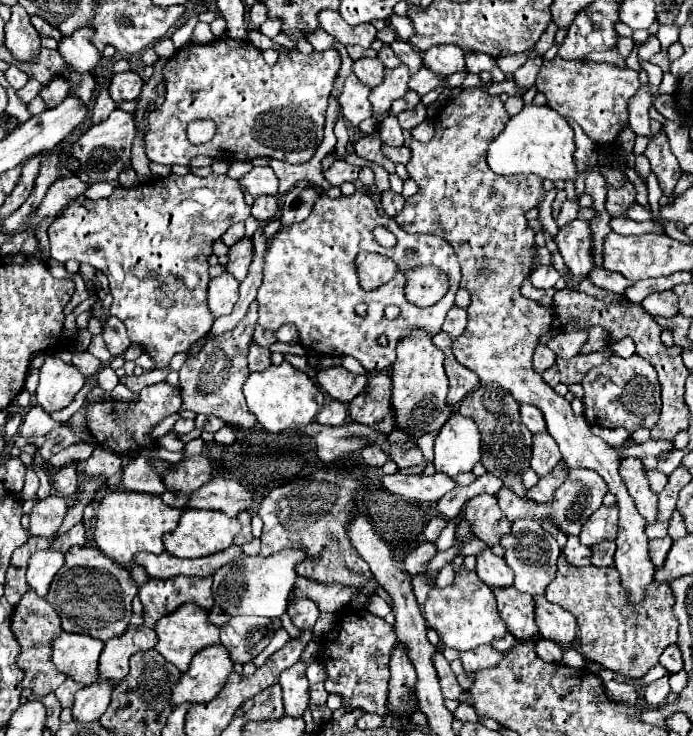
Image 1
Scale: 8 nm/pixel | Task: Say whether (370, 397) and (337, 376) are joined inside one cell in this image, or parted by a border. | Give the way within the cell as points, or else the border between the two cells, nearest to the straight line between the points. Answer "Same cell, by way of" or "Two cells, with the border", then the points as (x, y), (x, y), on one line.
Two cells, with the border (347, 406), (353, 401), (353, 398), (355, 398), (355, 396), (358, 396), (367, 387), (368, 378)

